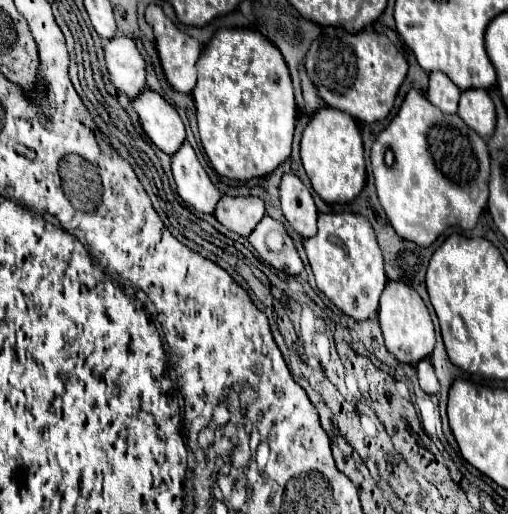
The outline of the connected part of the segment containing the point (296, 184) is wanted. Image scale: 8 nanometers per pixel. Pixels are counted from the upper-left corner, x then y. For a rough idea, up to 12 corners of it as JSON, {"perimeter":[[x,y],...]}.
{"perimeter":[[294,174],[282,176],[280,202],[302,238],[316,234],[318,210]]}

